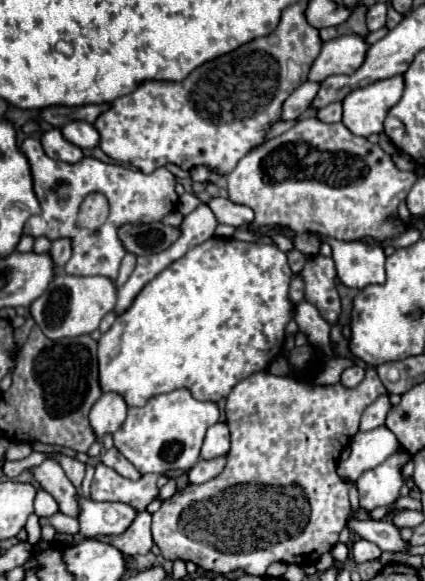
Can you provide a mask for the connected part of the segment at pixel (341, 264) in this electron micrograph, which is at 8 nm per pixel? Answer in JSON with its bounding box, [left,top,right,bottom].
[327,240,385,288]

